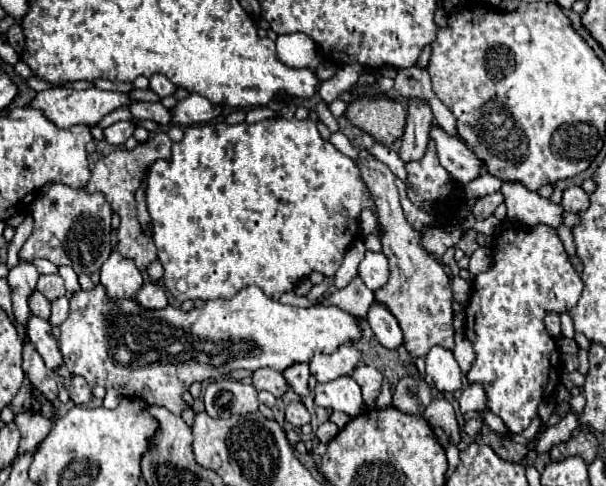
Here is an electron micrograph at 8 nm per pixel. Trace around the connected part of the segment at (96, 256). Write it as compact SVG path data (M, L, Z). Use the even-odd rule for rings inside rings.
M53 183L49 191L39 197L33 207L35 227L25 245L19 251L21 261L33 259L49 259L55 265L73 267L77 275L85 273L91 275L101 269L101 265L109 259L111 247L111 205L107 203L105 195L95 191L89 193L85 189L71 189L63 183ZM57 237L61 241L59 247L49 247L47 241Z

